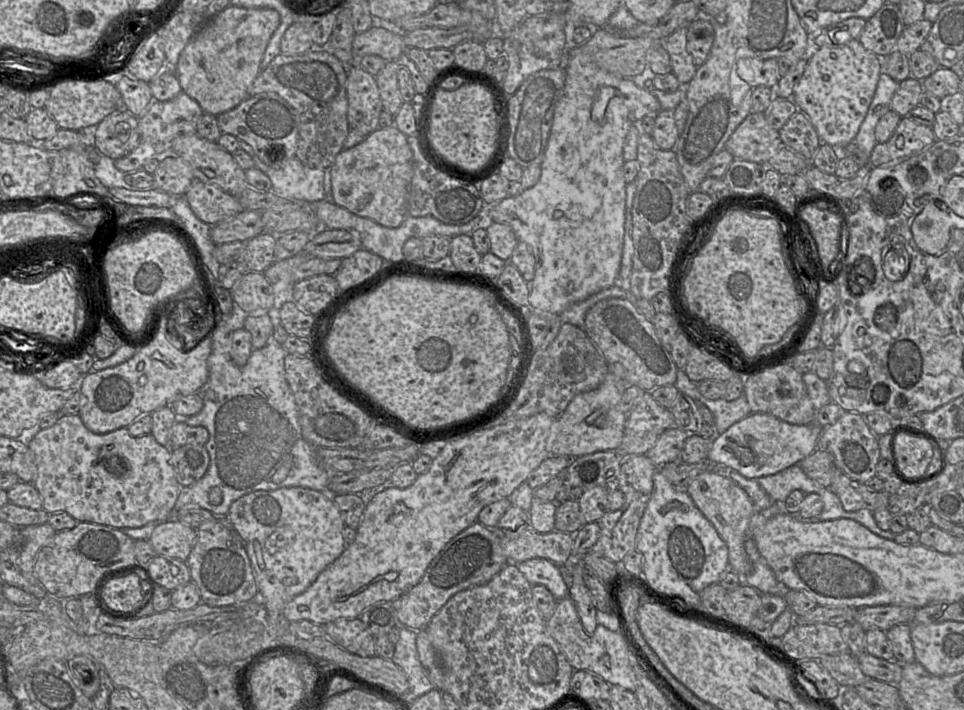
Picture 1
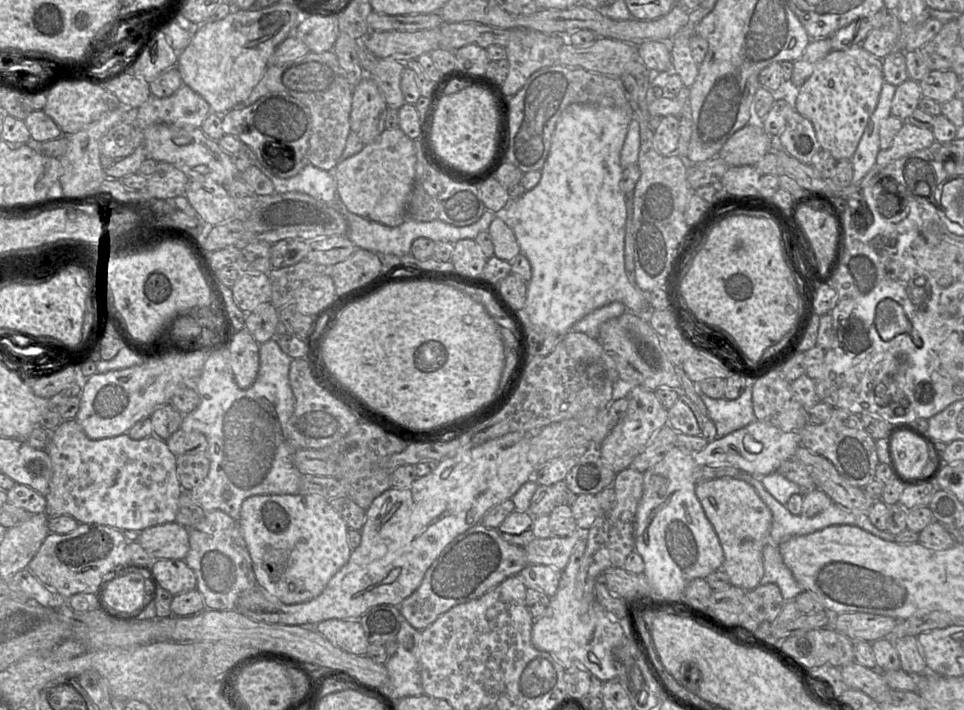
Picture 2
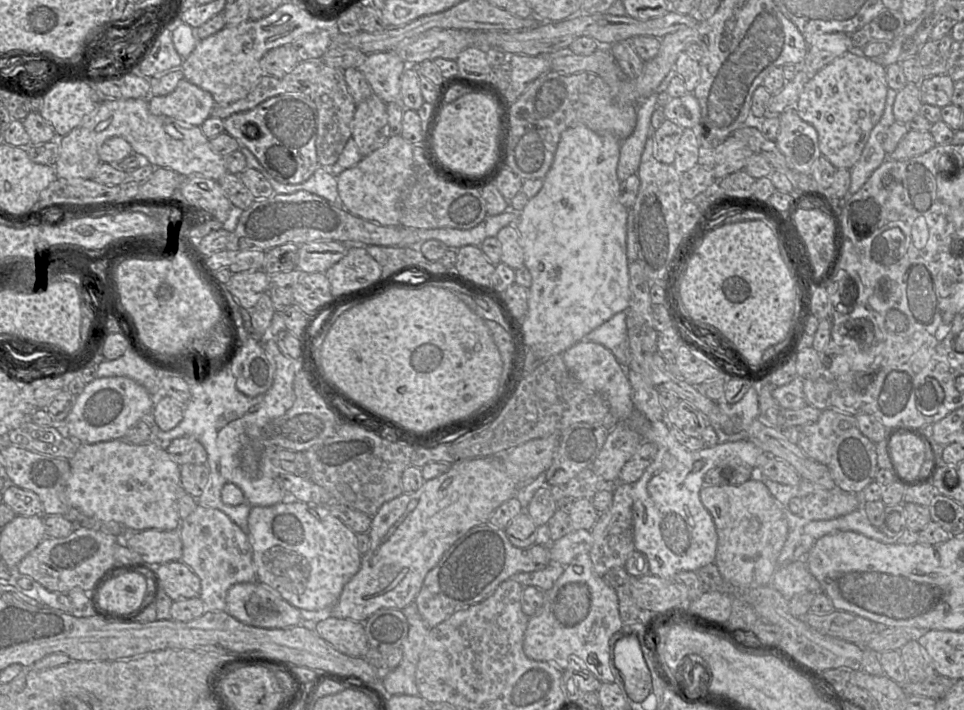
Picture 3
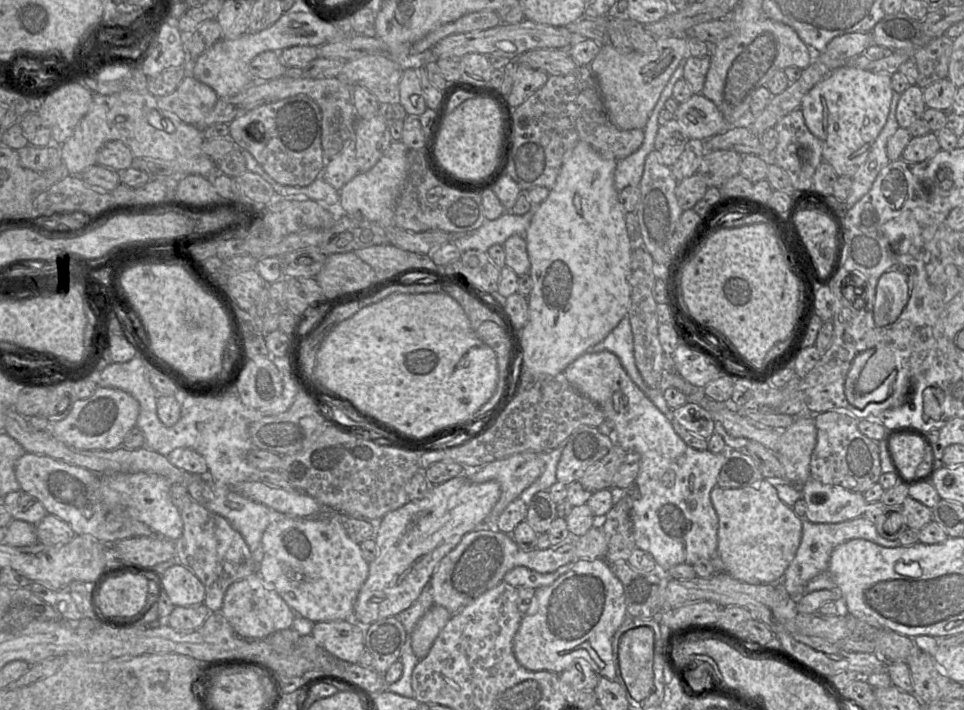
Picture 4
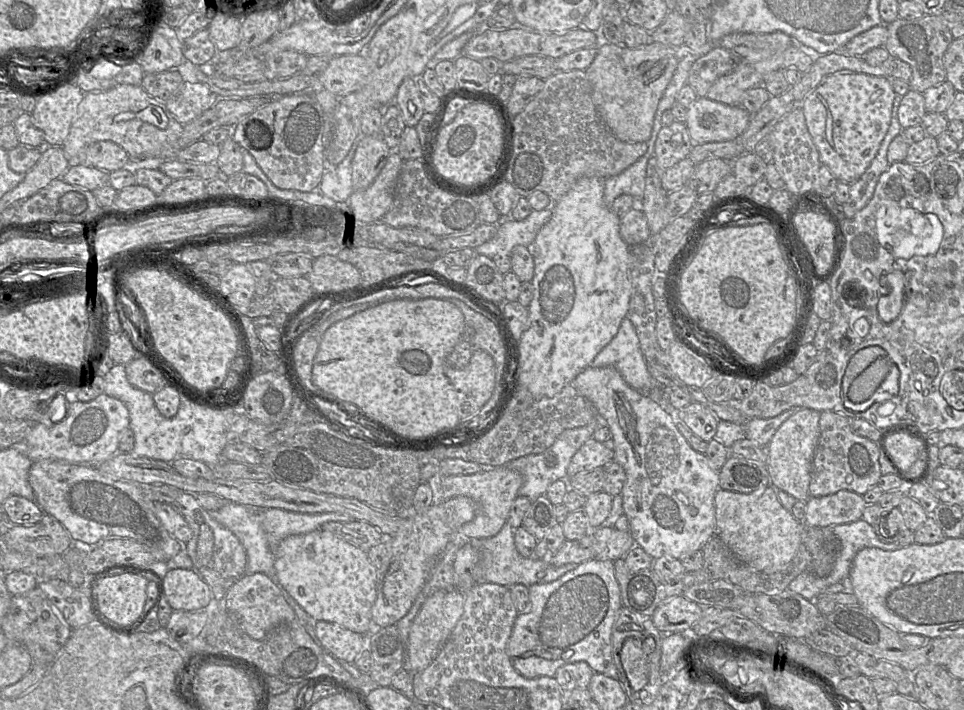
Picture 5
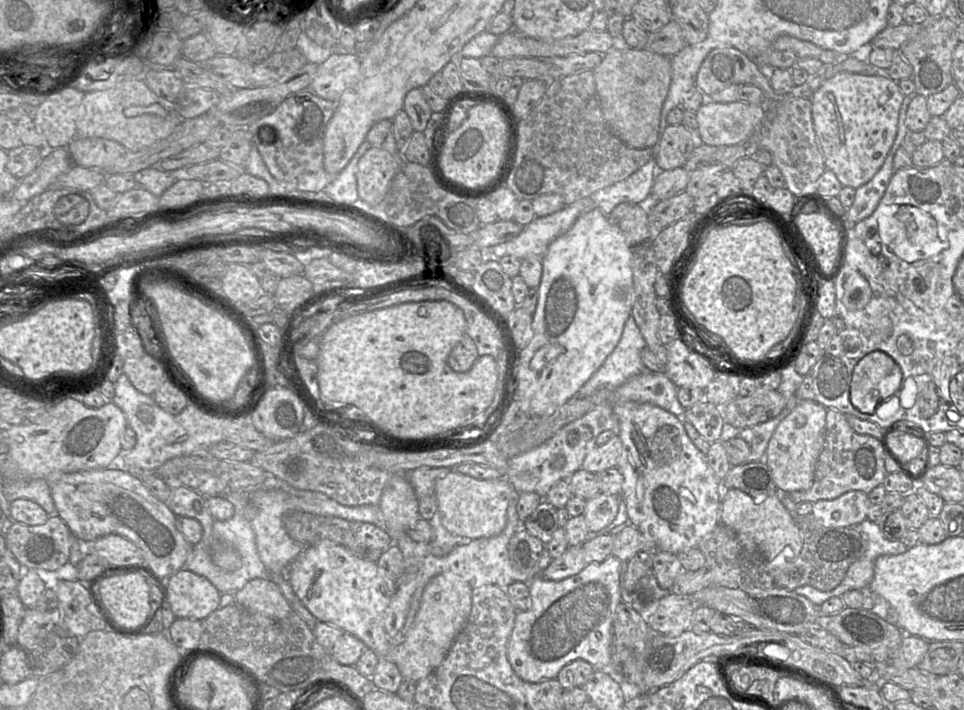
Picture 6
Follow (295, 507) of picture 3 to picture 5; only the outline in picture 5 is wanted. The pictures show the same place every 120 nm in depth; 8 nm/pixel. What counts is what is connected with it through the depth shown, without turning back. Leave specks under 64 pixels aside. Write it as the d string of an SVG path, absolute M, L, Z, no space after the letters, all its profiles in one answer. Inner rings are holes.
M317 529L280 542L275 552L275 580L315 620L327 621L363 635L373 628L372 607L378 594L378 573L366 552L336 535Z

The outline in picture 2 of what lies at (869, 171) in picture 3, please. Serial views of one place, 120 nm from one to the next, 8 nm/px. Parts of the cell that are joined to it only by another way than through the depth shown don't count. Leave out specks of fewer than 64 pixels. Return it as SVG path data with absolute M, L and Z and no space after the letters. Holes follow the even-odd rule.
M884 82L877 106L872 113L859 144L852 156L852 184L858 184L876 165L876 157L880 151L879 130L882 122L891 115L891 103L896 86Z

